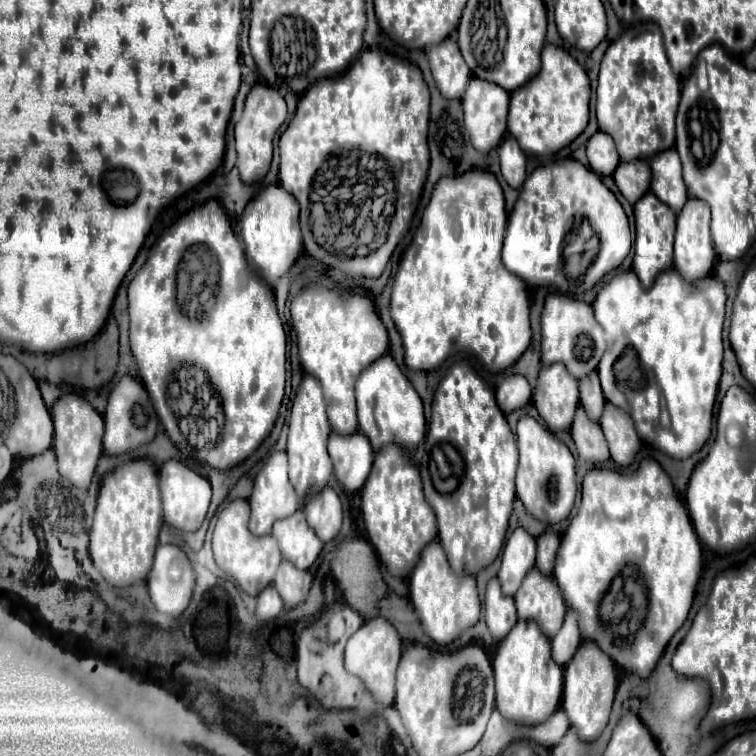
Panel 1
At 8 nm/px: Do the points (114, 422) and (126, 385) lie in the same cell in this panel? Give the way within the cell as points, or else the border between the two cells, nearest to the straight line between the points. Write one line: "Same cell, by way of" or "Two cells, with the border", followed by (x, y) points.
Same cell, by way of (118, 404)

